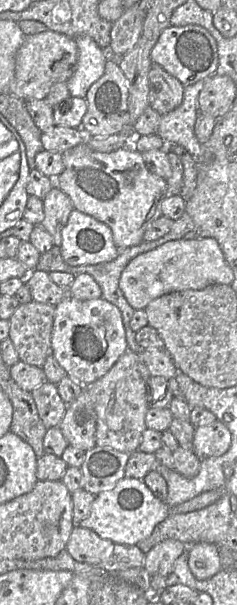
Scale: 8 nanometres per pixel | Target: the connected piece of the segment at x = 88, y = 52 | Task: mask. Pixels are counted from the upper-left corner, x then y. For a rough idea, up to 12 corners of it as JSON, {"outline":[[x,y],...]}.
{"outline":[[89,36],[75,38],[78,58],[66,82],[85,98],[105,71],[105,51]]}

